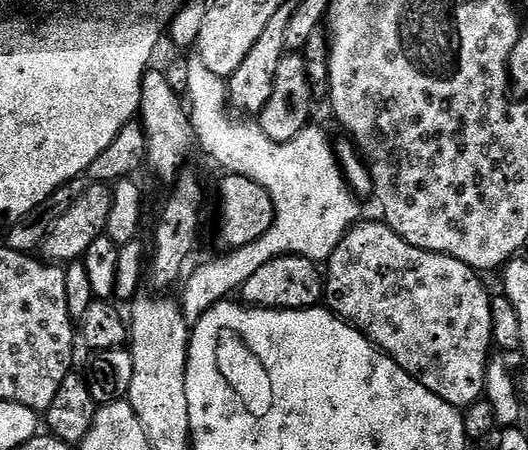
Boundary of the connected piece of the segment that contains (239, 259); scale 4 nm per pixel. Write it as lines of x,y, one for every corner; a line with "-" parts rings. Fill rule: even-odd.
197,61
189,63
189,89
185,96
186,106
189,108
191,124
198,150
203,150
213,162
219,167
224,167
224,172
241,177
249,177
249,181
257,181
269,193
273,201
275,210
275,220
271,228
263,234
258,241
250,243
244,247
234,248
224,259
213,259
209,263
203,263
195,272
188,274
182,280
183,299
181,306
183,315
188,324
195,324
209,309
213,309
218,303
224,302
234,293
242,292
245,281
261,269
261,265
269,265
282,255
300,255
306,259
316,261
326,261
331,258
332,253
337,249
337,245
348,231
360,222
359,215
360,200
353,194
351,188
347,185
347,179
343,171
339,168
339,160
335,157
335,148
332,140
327,140
327,135
316,125
309,125
293,141
278,143
269,141
265,137
263,130
259,128
258,122
243,121
247,123
238,123
235,119
227,116
229,112
229,100
227,97
227,80
217,77
217,73
212,73
210,69
205,69

